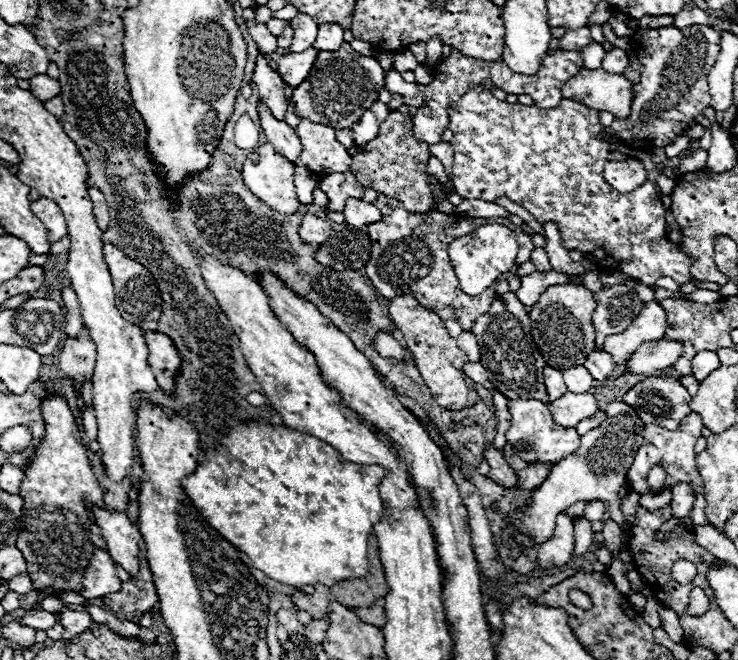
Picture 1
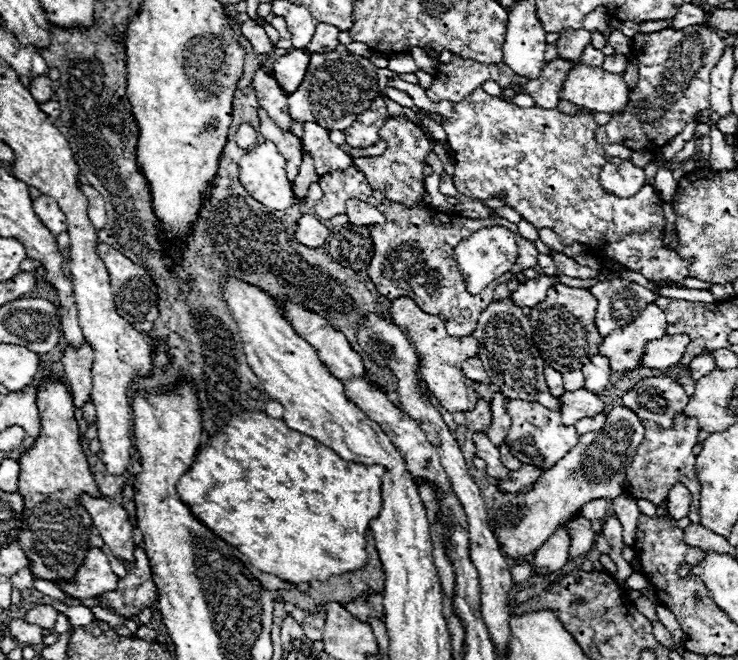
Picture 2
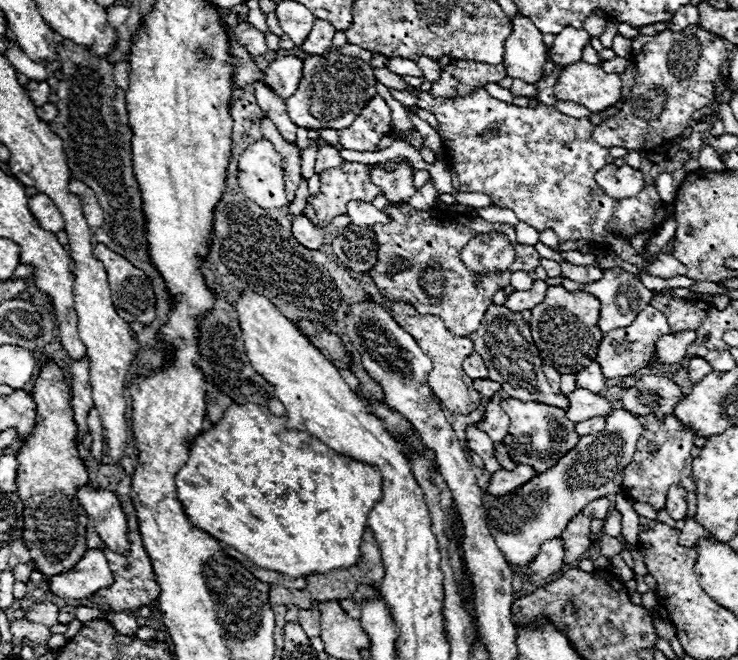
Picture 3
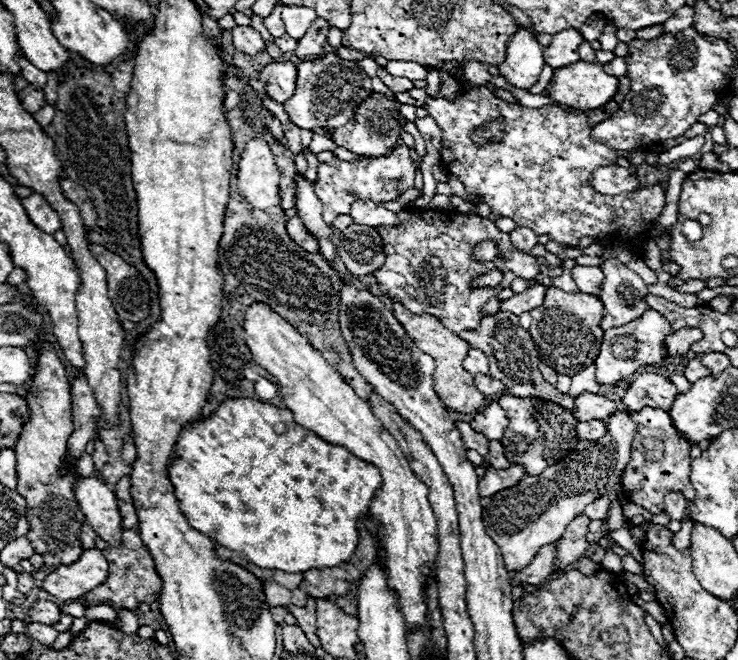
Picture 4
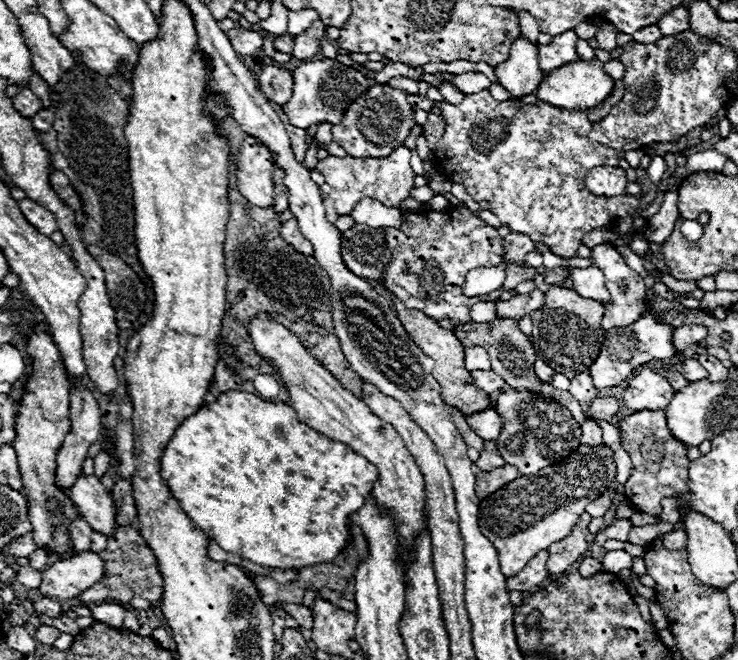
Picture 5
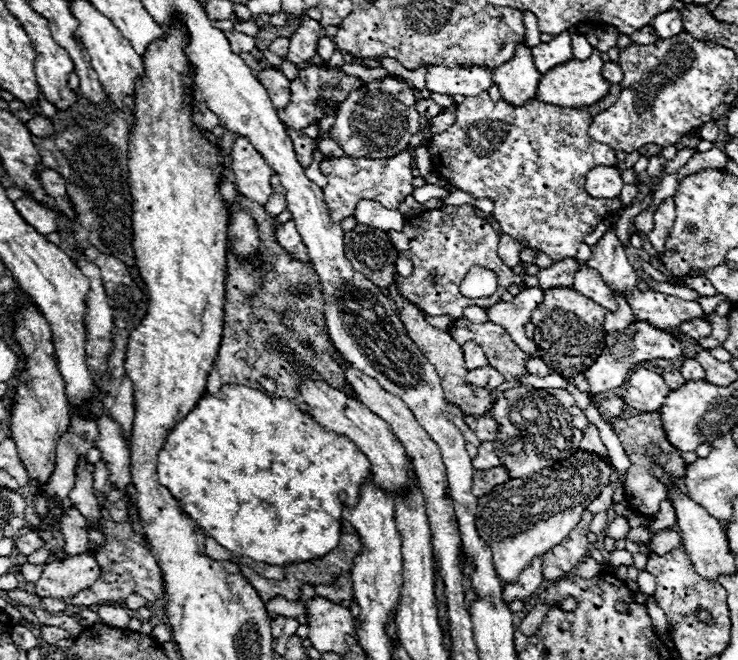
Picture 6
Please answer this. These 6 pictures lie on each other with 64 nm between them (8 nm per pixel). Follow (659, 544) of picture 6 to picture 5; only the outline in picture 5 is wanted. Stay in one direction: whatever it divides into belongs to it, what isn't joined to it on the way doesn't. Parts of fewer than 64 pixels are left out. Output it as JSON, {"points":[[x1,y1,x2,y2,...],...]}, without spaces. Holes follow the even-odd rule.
{"points":[[678,528,676,532,670,532,670,534,664,534,664,546,666,548,686,548,688,544,688,534,682,528]]}

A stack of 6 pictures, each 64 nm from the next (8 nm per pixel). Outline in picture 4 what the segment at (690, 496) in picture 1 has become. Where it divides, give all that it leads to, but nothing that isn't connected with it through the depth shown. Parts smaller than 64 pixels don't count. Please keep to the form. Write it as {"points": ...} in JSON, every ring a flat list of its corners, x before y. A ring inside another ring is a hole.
{"points":[[670,492,664,498,664,512,670,516,670,520,684,520,688,516,688,502,682,492]]}

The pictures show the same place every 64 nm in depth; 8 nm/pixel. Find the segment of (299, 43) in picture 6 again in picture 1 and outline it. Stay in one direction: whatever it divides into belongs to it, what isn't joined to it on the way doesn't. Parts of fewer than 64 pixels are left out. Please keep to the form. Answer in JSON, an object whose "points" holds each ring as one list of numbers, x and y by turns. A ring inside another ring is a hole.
{"points":[[320,24,318,26,318,38,312,46,318,50,336,52,336,48,340,48,344,42,342,36,344,36,344,28,340,28,340,24]]}

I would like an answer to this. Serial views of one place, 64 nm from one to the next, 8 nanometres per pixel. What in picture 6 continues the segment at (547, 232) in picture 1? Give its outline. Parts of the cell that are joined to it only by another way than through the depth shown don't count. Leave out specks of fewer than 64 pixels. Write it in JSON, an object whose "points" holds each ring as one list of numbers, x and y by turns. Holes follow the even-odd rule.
{"points":[[584,266,580,272,576,272,574,290,580,292,582,296,602,304,606,310,616,310,616,300,614,300,610,288,604,284,600,272,594,272,592,268]]}

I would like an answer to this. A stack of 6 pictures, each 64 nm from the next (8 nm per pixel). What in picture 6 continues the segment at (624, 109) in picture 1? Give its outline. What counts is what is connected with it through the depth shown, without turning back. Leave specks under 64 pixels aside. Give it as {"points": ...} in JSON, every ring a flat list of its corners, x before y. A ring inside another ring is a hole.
{"points":[[594,48,588,60,568,60,568,64,560,64,560,68,552,68,548,74,542,74,536,100,544,104,556,104,562,108,586,108,596,104,610,90,610,84,602,78,602,66,604,62,600,58,600,52]]}

